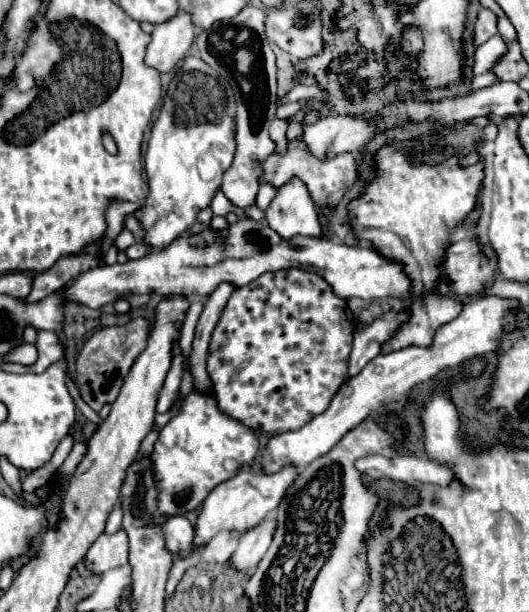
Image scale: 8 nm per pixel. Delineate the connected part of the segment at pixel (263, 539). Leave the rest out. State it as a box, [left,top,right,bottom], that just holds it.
[230,517,278,571]

